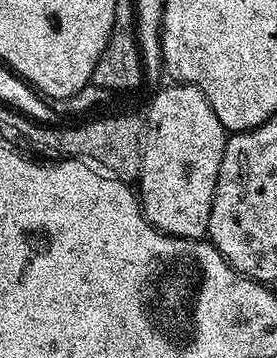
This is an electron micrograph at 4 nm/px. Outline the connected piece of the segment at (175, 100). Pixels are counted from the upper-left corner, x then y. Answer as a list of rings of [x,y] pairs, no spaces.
[[[169,83],[166,89],[161,89],[153,98],[149,101],[149,121],[147,117],[147,124],[143,129],[143,148],[141,150],[141,176],[139,178],[139,200],[141,202],[141,210],[145,213],[146,219],[153,224],[156,229],[163,231],[167,235],[172,237],[196,237],[198,239],[204,238],[209,231],[209,220],[211,219],[211,203],[213,202],[213,196],[215,195],[215,187],[217,186],[217,180],[219,179],[219,163],[223,159],[223,151],[225,150],[225,143],[227,140],[227,131],[223,127],[223,123],[219,123],[219,115],[215,115],[215,111],[211,111],[211,103],[207,103],[207,95],[203,95],[203,91],[199,91],[196,85],[186,85],[184,83]]]

